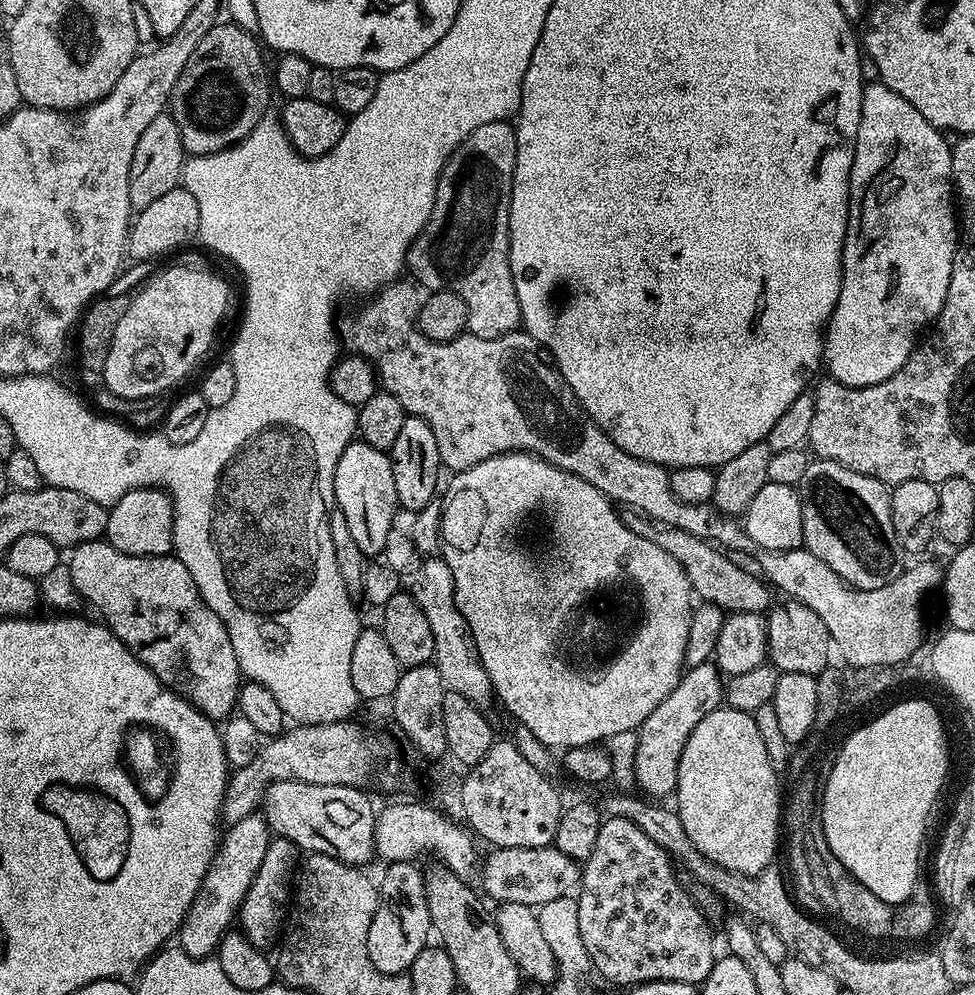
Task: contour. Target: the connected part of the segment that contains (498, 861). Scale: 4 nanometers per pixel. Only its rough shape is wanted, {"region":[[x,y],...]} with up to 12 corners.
{"region":[[555,846],[492,848],[478,880],[496,902],[569,895],[581,865]]}

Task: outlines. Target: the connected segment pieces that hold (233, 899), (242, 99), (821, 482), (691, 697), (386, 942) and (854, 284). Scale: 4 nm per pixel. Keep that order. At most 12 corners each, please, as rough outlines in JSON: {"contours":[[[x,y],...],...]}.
{"contours":[[[260,814],[223,833],[180,925],[191,960],[233,927],[269,839]],[[217,22],[174,82],[185,153],[231,148],[273,92],[257,37]],[[816,458],[803,547],[858,590],[905,570],[889,485]],[[715,663],[688,668],[636,732],[634,784],[675,793],[694,726],[721,707]],[[389,863],[366,950],[403,976],[433,931],[424,872]],[[865,83],[827,375],[898,374],[958,247],[952,149]]]}

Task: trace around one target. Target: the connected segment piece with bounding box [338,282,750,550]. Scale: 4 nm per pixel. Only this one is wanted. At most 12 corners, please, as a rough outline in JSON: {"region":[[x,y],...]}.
{"region":[[411,283],[338,336],[441,465],[530,452],[724,550],[733,517],[597,426],[529,332],[431,340]]}

